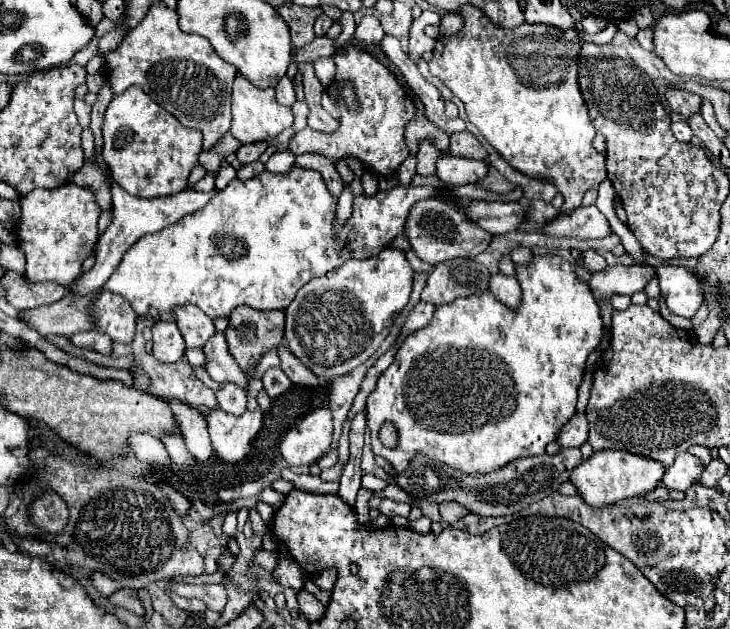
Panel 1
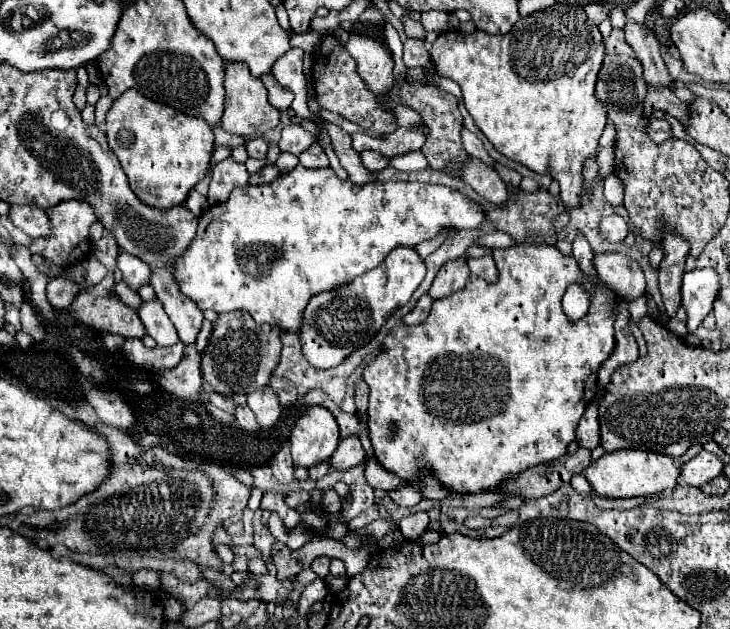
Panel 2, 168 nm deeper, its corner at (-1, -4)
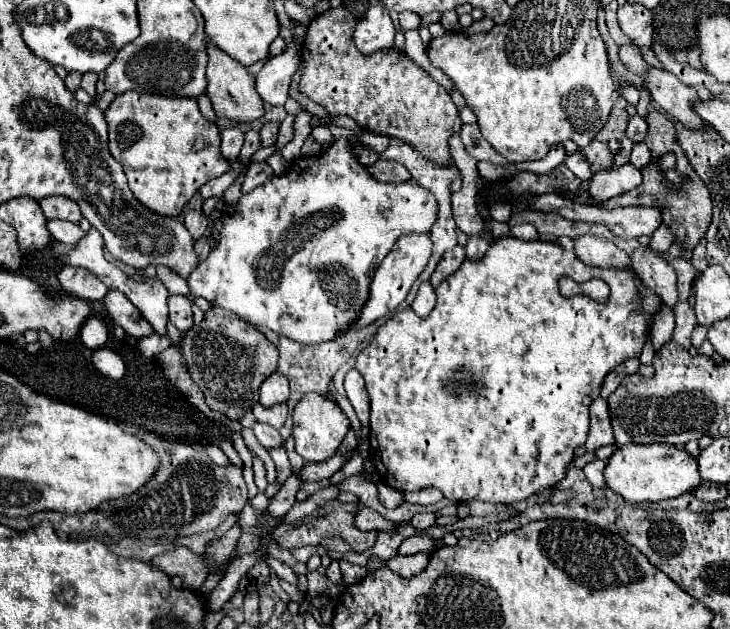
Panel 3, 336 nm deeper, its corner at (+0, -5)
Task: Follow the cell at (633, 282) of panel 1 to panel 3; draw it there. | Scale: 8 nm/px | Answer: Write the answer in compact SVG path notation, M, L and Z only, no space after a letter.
M580 236L574 240L574 252L576 256L588 264L588 266L600 266L600 268L630 268L630 256L616 248L610 240L598 238L598 236Z

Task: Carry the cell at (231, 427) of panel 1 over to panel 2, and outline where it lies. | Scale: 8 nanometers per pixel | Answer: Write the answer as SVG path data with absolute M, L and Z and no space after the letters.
M269 385L261 387L259 391L253 391L249 395L249 407L255 413L261 427L271 427L281 415L279 397Z

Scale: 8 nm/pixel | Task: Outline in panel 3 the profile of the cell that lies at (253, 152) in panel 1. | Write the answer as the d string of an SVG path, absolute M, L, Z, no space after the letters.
M266 122L260 130L260 146L266 148L266 146L274 146L276 142L276 136L278 136L278 124L276 122Z

